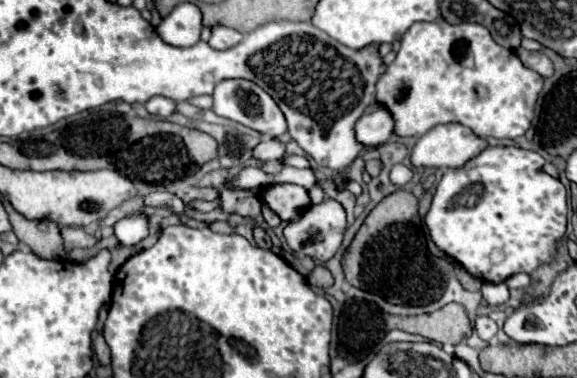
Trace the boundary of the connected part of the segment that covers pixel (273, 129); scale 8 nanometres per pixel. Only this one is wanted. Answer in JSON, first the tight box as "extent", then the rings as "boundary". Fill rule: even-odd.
{"extent":[212,78,286,138],"boundary":[[[244,78],[222,80],[216,84],[212,98],[214,98],[212,110],[222,118],[230,118],[234,122],[240,122],[240,124],[254,128],[262,134],[268,134],[272,138],[282,136],[286,132],[286,118],[284,118],[282,110],[278,108],[278,104],[272,100],[272,96],[266,90],[262,90],[258,84],[254,84],[250,80],[244,80]]]}

